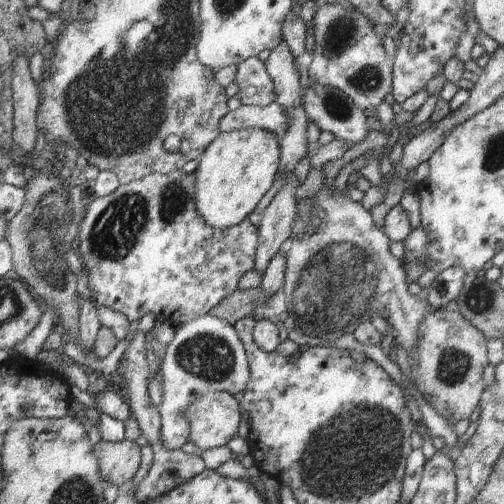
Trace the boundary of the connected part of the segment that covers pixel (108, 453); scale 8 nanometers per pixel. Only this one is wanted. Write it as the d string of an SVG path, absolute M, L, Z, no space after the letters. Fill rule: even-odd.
M102 439L94 444L92 454L98 460L102 482L114 486L130 482L141 465L140 448L136 442L126 439L116 443Z

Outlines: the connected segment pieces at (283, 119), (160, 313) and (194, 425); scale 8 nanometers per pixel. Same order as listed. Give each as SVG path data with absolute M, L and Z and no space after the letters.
M274 101L265 107L242 105L234 111L228 111L218 124L221 133L246 130L246 128L268 130L279 140L288 130L288 116L284 108Z
M173 169L168 174L148 174L148 176L143 176L142 178L138 178L138 180L132 180L128 184L118 186L114 192L104 197L93 196L88 199L87 209L85 210L82 222L80 222L78 232L80 239L78 254L82 257L81 263L83 267L90 274L88 286L91 299L98 306L105 306L106 308L110 308L110 310L114 310L114 312L123 314L129 322L140 320L142 316L145 316L148 312L152 312L158 319L169 321L177 328L185 322L208 315L208 312L211 312L214 306L218 306L223 298L230 296L230 294L238 290L240 278L246 272L255 268L256 249L258 248L258 244L260 244L260 240L258 240L258 227L250 223L248 218L244 219L240 224L236 224L236 226L226 228L226 230L216 230L212 226L208 226L204 222L204 218L198 214L196 204L194 204L195 184L196 178L194 178L194 173L184 174L182 170Z
M227 392L196 396L188 410L182 412L190 424L188 442L193 443L199 452L227 445L237 436L241 414L241 404Z

